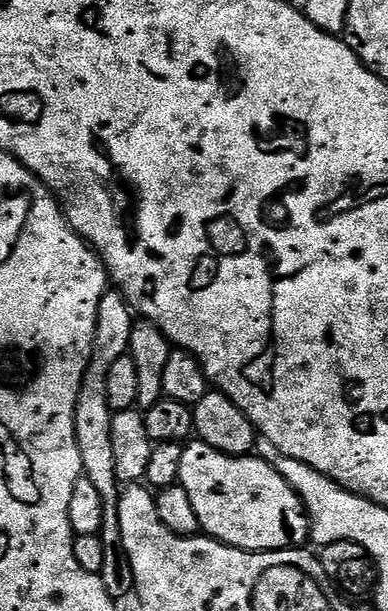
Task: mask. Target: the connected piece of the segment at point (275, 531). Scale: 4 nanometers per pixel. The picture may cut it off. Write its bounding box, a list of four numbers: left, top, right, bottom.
[178,439,309,553]

